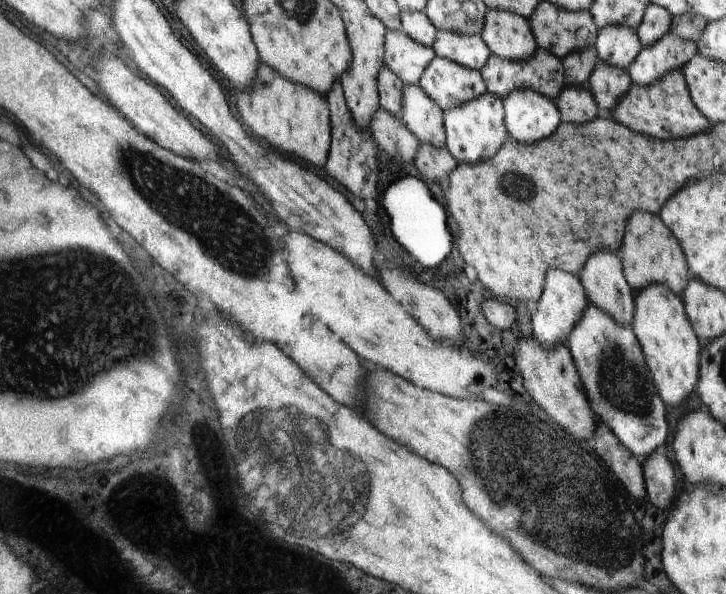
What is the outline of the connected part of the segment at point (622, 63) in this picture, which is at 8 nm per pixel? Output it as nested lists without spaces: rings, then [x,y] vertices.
[[[608,25],[599,30],[595,49],[599,62],[628,70],[635,56],[643,49],[637,30],[629,26]]]

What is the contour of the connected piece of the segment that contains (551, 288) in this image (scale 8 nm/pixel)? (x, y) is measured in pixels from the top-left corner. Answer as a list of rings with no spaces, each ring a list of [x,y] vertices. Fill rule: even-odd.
[[[554,268],[554,272],[550,272],[550,276],[546,276],[546,288],[544,288],[540,300],[536,306],[532,307],[533,336],[546,348],[557,347],[558,343],[566,342],[572,334],[573,328],[580,322],[588,304],[588,294],[585,292],[579,275]]]

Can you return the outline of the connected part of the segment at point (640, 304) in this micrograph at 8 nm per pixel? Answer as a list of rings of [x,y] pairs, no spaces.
[[[654,283],[634,294],[635,314],[631,327],[644,349],[654,384],[667,406],[678,406],[698,382],[698,337],[687,317],[683,300],[667,286]]]

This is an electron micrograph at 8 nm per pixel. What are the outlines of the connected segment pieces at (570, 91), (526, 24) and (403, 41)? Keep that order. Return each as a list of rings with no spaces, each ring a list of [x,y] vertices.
[[[570,85],[564,87],[556,98],[557,107],[561,111],[561,118],[564,122],[584,124],[592,118],[596,118],[596,101],[587,86],[577,87]]]
[[[489,9],[480,36],[492,54],[506,60],[533,58],[538,48],[531,21],[512,11]]]
[[[388,30],[385,43],[385,67],[403,84],[416,84],[424,69],[435,57],[433,47],[418,44],[402,30]]]

